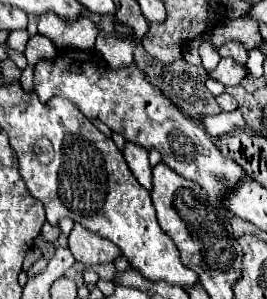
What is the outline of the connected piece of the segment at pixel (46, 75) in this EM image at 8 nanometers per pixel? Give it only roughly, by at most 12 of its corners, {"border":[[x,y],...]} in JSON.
{"border":[[64,48],[34,66],[42,102],[80,106],[176,174],[220,192],[246,172],[136,64]]}

